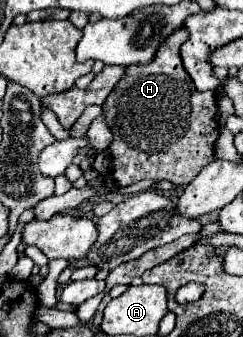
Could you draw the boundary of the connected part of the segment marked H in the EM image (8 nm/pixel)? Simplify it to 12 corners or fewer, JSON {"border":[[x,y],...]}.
{"border":[[179,49],[103,103],[119,185],[187,185],[215,159],[217,97]]}

